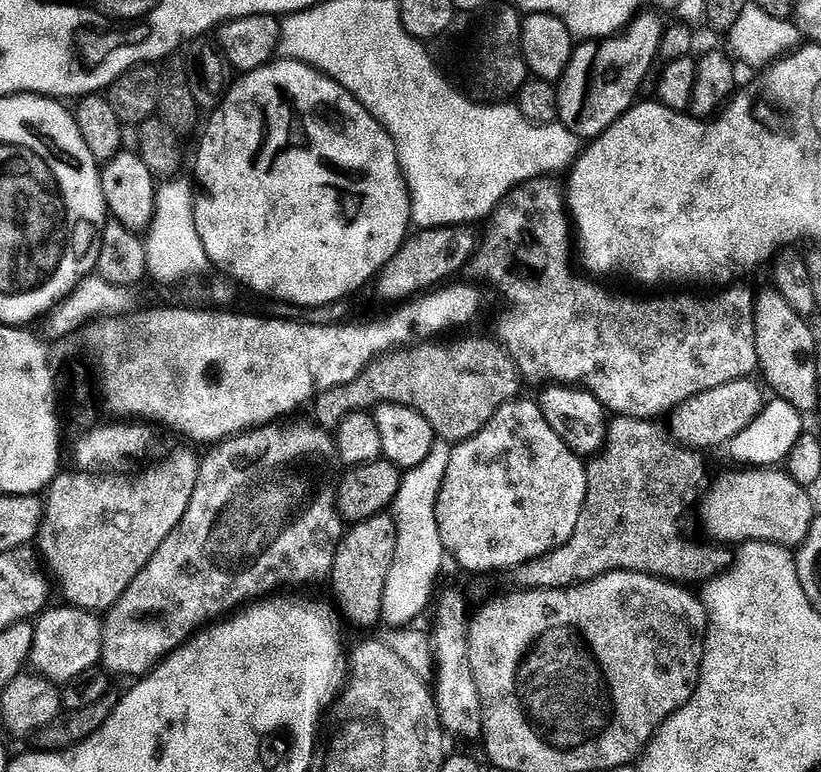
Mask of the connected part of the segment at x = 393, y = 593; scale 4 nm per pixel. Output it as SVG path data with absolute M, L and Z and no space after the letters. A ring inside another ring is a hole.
M433 447L426 462L407 469L401 475L400 489L390 509L390 516L394 521L395 544L382 594L382 620L385 625L392 624L393 629L411 625L411 620L418 619L427 610L428 603L432 600L432 587L440 576L440 563L446 560L440 536L436 533L436 517L429 510L435 509L436 498L451 457L452 453L447 447Z

